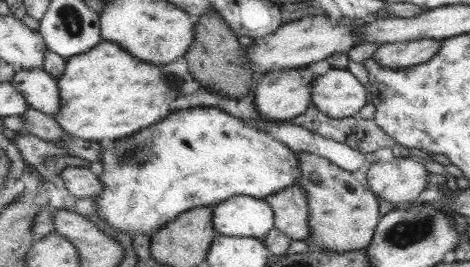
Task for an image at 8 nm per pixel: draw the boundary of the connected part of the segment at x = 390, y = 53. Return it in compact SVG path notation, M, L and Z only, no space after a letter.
M417 39L411 42L379 44L371 58L391 70L428 62L441 47L440 40Z

